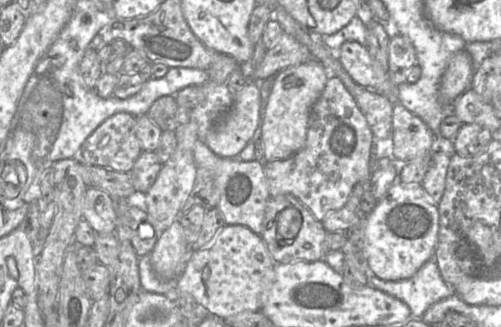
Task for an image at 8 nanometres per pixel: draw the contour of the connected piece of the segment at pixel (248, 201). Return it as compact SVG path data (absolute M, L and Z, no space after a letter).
M197 140L193 147L196 166L213 172L219 189L217 208L222 212L227 225L244 225L254 233L261 235L265 218L266 204L271 197L264 164L254 161L242 161L239 158L223 158L216 155L202 140Z

